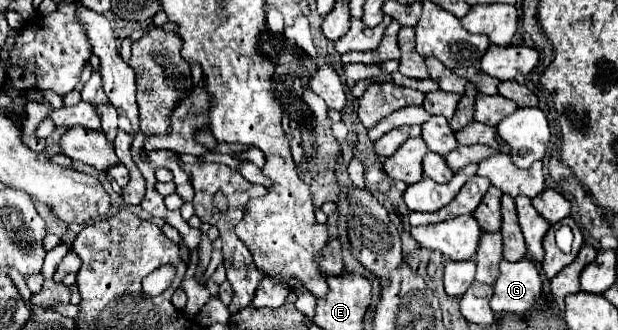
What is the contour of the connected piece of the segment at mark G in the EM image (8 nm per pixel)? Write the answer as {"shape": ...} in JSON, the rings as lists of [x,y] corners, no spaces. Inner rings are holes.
{"shape":[[[530,259],[516,263],[500,261],[500,275],[494,283],[490,307],[494,313],[526,313],[542,293],[542,281]]]}

